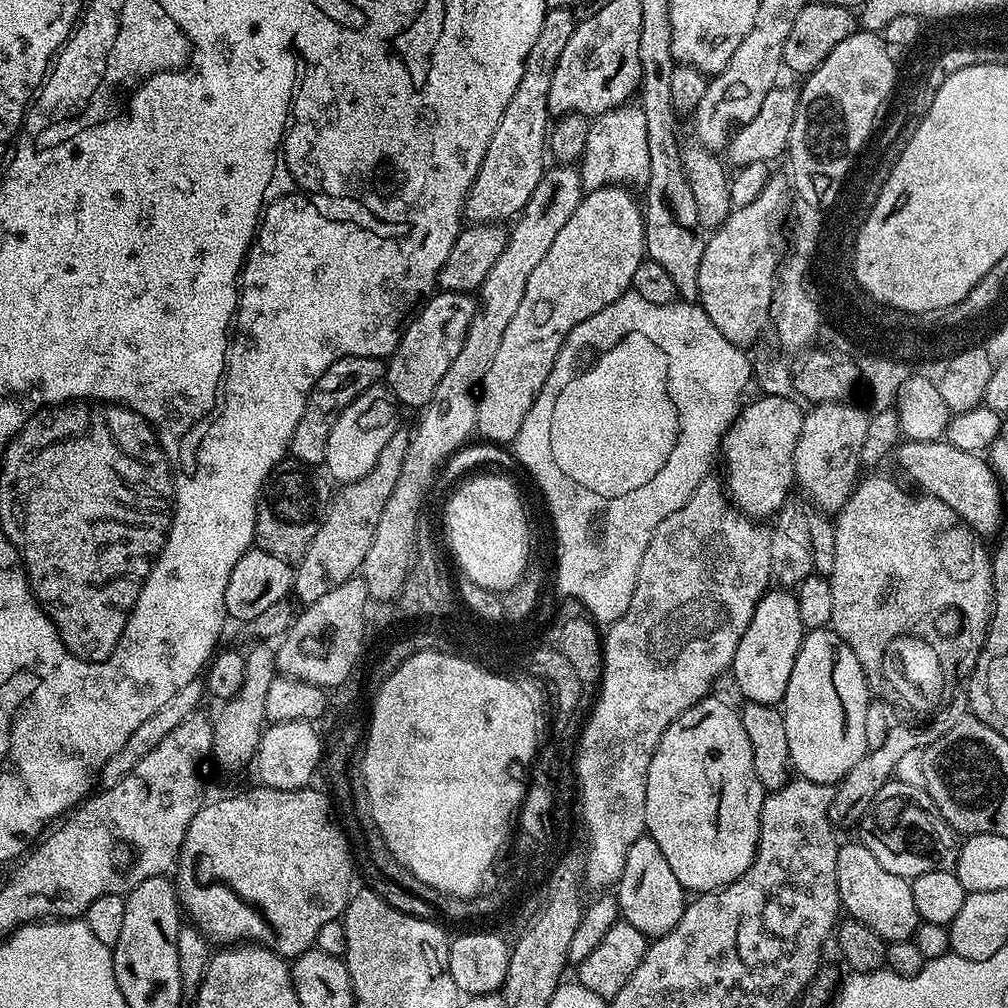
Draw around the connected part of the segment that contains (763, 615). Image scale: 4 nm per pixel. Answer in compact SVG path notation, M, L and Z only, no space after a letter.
M773 587L764 593L754 610L754 618L750 618L750 626L746 626L746 634L738 642L738 650L734 650L734 658L730 676L736 679L743 698L750 704L779 705L786 694L786 686L790 686L790 674L794 670L794 658L798 658L798 650L804 641L806 629L802 626L802 618L798 618L798 602L791 591Z

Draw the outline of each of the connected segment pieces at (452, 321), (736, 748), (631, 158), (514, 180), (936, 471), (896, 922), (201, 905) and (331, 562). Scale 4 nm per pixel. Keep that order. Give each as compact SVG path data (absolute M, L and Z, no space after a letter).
M440 290L409 319L404 331L400 333L399 346L386 360L386 387L400 404L402 402L408 408L420 410L430 402L438 382L442 382L442 374L450 370L450 362L454 362L458 350L462 350L464 335L474 318L475 309L476 300L469 293Z
M705 698L694 706L690 706L690 710L683 712L668 727L650 758L650 766L646 774L646 822L644 827L647 835L652 836L654 842L658 842L658 850L662 850L666 862L670 862L670 870L674 870L674 878L678 878L681 886L692 894L714 892L717 888L724 888L738 878L742 878L742 874L746 874L746 870L752 865L752 859L756 857L756 847L760 841L760 815L764 809L766 795L762 782L758 782L758 774L754 774L754 754L750 750L750 738L742 726L739 711L735 707L732 709L724 700L712 699Z
M636 104L620 105L609 111L600 113L590 122L590 133L587 134L586 150L583 152L580 163L580 184L589 193L596 189L637 184L643 186L649 180L649 142L647 141L645 112Z
M548 8L545 11L542 30L538 30L538 42L534 42L530 54L526 54L526 66L522 70L522 79L518 81L518 90L514 90L514 98L510 98L506 110L502 110L502 122L498 122L498 130L494 130L494 138L490 138L490 146L486 146L482 166L478 166L472 188L464 197L465 221L472 224L508 222L519 216L526 202L530 202L534 186L538 186L546 171L544 156L546 160L550 82L554 82L558 58L562 58L562 50L566 50L566 42L570 42L570 34L574 34L577 23L572 8Z
M947 439L918 442L910 440L901 443L894 455L900 468L917 484L917 489L927 495L936 496L946 506L955 510L957 516L981 538L995 537L1001 531L1000 515L1004 508L1000 505L1002 489L992 465L983 455L958 450L958 446L950 446Z
M859 842L841 843L838 847L836 863L836 881L843 911L851 919L862 922L874 930L885 942L911 940L916 935L916 928L922 923L918 910L914 910L912 885L905 877L890 874Z
M255 786L249 792L240 792L237 796L228 796L225 800L216 800L205 803L194 814L190 826L184 835L184 841L180 847L180 857L174 865L174 883L176 885L176 895L180 902L180 907L185 913L188 912L197 928L203 936L207 936L209 941L219 943L224 946L233 942L251 942L262 944L264 947L277 952L285 958L295 958L301 956L303 952L313 947L318 938L318 930L326 926L326 922L339 920L344 915L344 909L348 907L352 888L352 852L348 849L348 840L344 837L344 832L332 821L332 812L328 809L328 800L316 789L316 786L299 788L298 790L274 790L263 786Z
M396 430L378 454L373 469L361 480L345 483L340 488L341 492L331 497L328 510L324 513L324 521L318 526L318 534L314 534L310 546L306 546L306 554L294 568L292 592L301 600L301 605L318 602L318 598L330 594L334 586L342 586L342 582L363 569L366 550L370 550L370 542L374 542L378 517L394 491L394 482L398 482L402 458L406 458L408 437L407 431Z

